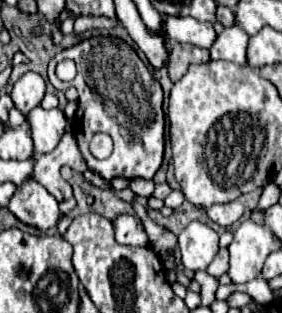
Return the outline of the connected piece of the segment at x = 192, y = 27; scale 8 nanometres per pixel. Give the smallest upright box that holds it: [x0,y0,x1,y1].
[165,16,215,48]

